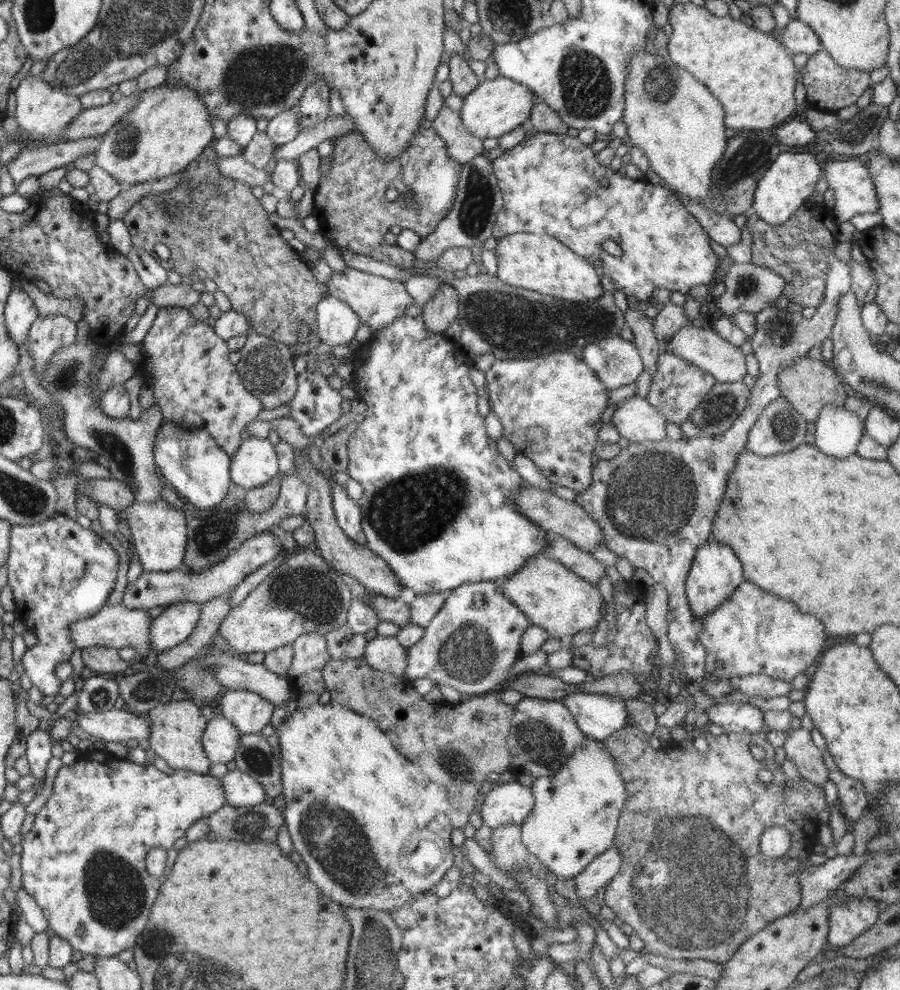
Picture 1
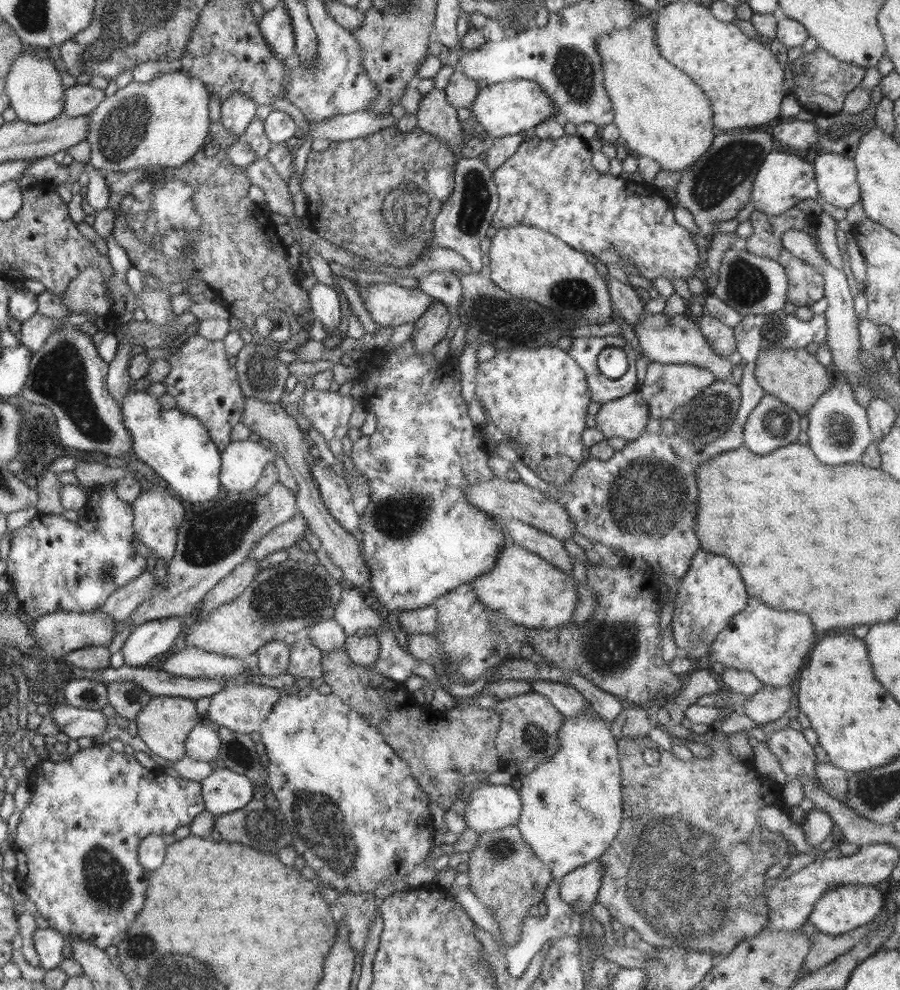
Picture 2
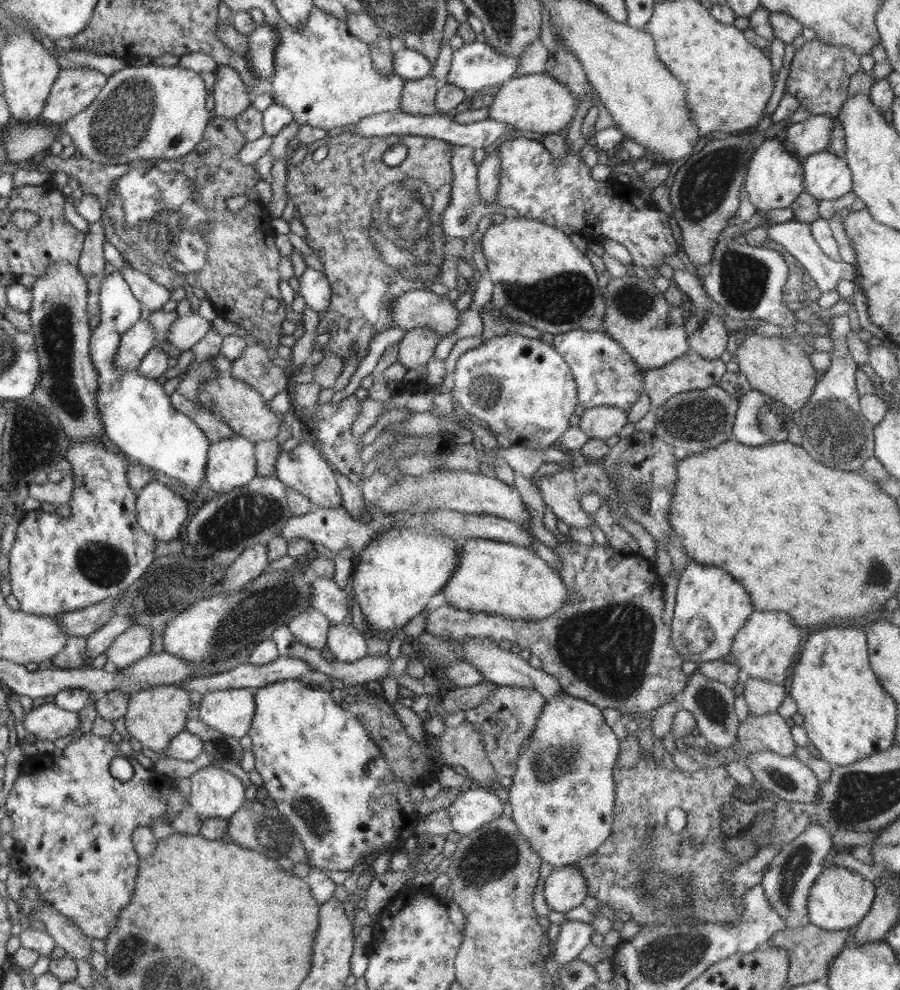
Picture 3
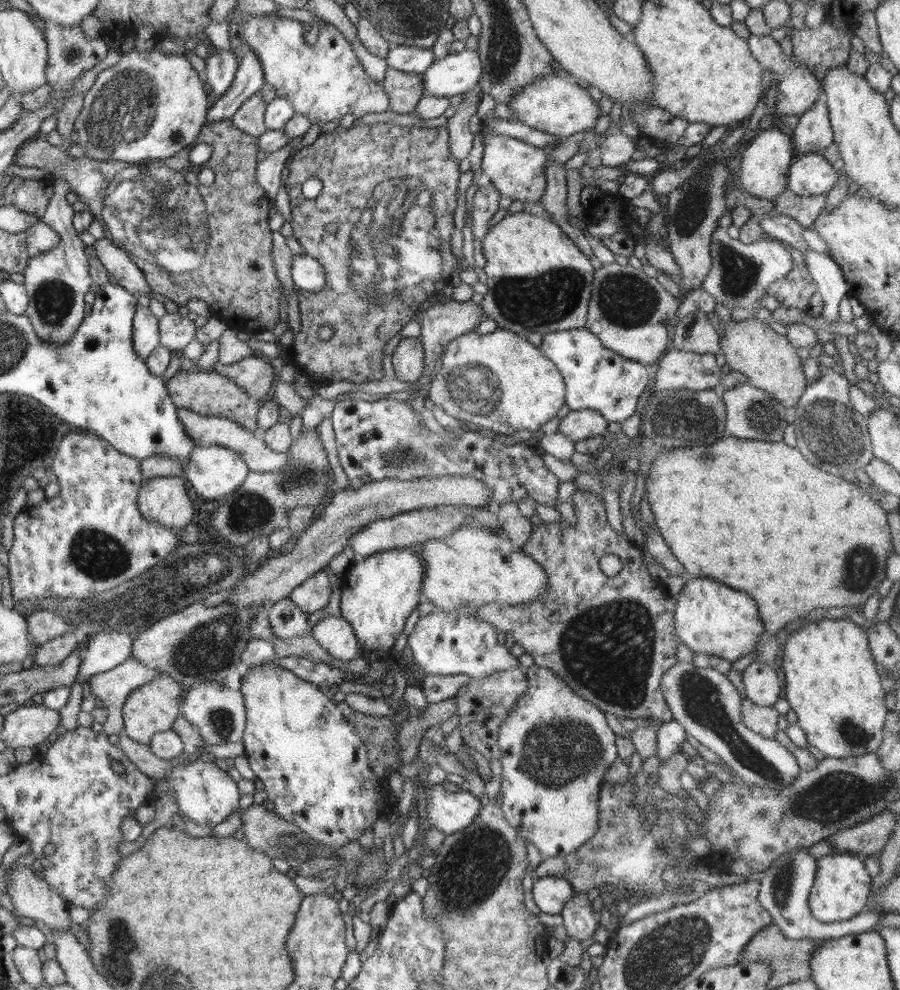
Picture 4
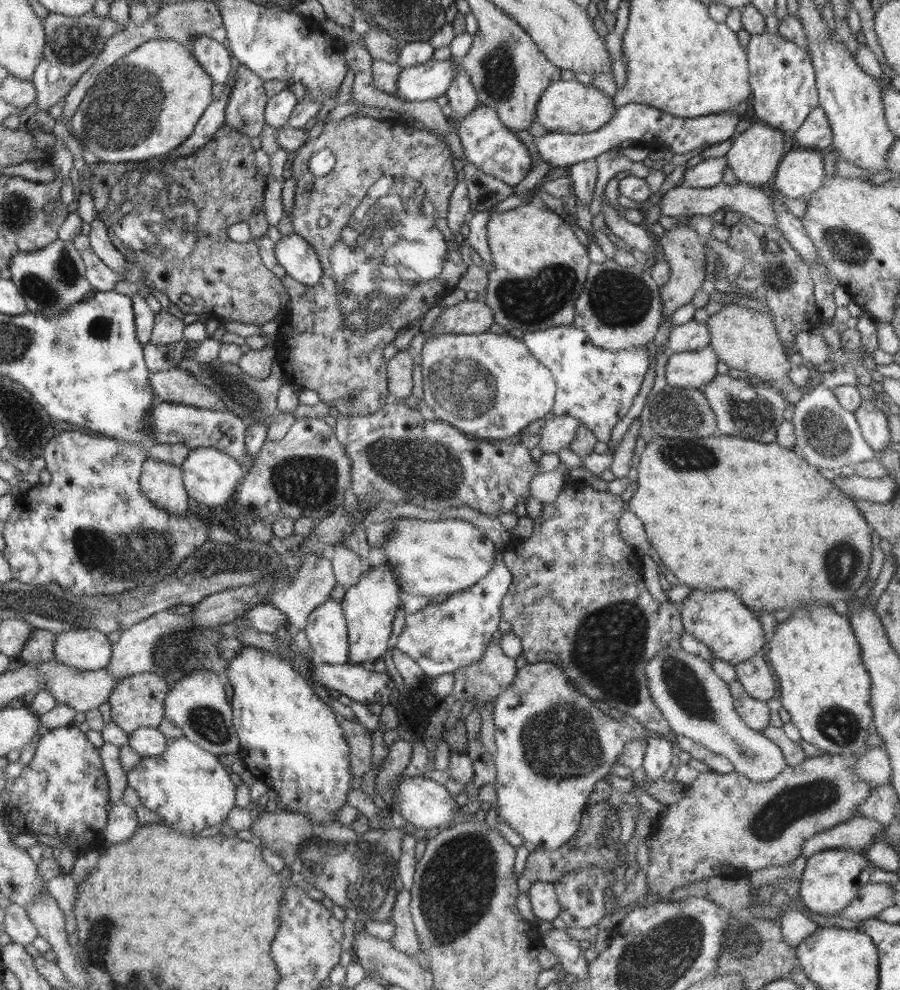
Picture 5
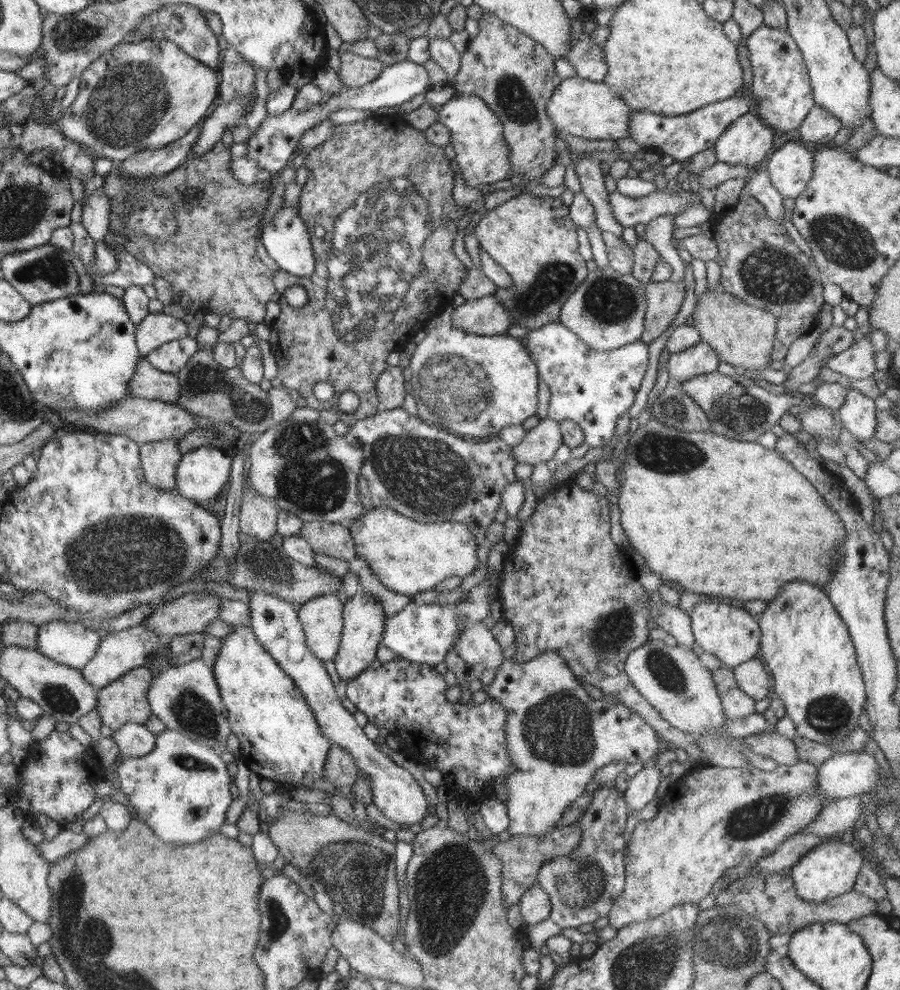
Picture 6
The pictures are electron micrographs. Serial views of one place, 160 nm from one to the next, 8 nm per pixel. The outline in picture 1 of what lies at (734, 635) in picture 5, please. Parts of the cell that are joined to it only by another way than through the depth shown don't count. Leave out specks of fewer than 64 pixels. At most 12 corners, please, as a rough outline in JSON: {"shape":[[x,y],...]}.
{"shape":[[728,544],[696,550],[685,593],[697,623],[744,581]]}

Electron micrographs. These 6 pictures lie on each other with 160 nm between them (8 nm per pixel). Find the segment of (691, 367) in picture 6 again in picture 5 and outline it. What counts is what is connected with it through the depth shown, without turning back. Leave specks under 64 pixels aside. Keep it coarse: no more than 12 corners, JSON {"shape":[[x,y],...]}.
{"shape":[[710,345],[673,353],[667,384],[700,390],[716,376]]}

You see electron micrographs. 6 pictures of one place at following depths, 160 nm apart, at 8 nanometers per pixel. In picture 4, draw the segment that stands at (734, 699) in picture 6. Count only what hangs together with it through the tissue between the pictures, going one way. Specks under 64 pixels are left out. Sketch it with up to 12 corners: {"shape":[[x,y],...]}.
{"shape":[[741,699],[743,723],[775,739],[777,710]]}

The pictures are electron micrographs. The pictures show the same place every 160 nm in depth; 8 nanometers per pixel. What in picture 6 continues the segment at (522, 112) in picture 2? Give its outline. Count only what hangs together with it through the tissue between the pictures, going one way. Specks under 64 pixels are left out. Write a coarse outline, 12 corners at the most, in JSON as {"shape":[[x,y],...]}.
{"shape":[[562,79],[547,104],[558,131],[629,136],[631,108],[603,82]]}

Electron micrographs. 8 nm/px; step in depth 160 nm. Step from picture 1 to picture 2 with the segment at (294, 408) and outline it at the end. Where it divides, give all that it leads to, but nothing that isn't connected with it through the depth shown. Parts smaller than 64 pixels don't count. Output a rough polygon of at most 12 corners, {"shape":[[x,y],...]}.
{"shape":[[306,389],[299,412],[322,434],[347,443],[351,395]]}

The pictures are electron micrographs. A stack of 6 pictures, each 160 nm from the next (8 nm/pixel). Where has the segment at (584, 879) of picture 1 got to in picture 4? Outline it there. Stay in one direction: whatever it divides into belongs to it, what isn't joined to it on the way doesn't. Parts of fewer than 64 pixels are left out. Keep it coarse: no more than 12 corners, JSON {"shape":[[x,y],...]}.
{"shape":[[539,877],[534,902],[546,914],[561,914],[577,893],[569,880]]}

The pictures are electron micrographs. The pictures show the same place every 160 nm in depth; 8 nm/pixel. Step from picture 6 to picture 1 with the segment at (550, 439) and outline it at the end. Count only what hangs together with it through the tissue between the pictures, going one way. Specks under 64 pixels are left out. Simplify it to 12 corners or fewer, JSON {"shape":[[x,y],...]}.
{"shape":[[627,398],[611,424],[630,443],[658,442],[667,420],[646,399]]}

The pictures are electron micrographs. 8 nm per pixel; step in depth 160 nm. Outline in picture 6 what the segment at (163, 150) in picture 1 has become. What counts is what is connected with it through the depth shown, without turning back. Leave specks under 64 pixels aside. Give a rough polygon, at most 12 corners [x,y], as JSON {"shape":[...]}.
{"shape":[[170,40],[119,43],[64,110],[25,118],[124,161],[183,136],[217,71]]}

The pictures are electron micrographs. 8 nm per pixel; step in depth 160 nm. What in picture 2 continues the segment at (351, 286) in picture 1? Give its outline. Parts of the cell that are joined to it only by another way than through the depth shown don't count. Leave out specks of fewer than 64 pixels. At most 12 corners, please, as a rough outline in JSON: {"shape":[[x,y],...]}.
{"shape":[[388,283],[360,288],[381,327],[416,323],[436,301]]}

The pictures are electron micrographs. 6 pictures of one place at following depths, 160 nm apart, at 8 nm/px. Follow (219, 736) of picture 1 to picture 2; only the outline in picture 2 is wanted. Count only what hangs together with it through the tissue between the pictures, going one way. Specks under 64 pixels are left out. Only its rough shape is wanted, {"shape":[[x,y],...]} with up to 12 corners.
{"shape":[[203,719],[185,740],[185,754],[210,762],[220,752],[216,727]]}

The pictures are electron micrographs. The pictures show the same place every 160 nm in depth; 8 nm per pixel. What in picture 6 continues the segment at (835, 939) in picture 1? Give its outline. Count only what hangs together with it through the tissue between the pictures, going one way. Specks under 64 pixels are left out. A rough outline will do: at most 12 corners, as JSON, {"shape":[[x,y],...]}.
{"shape":[[825,839],[790,867],[797,895],[816,904],[854,890],[854,841]]}

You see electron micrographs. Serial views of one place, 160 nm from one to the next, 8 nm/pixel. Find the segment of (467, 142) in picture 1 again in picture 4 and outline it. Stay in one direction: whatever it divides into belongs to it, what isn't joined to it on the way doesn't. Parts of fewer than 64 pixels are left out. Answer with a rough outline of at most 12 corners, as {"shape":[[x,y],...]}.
{"shape":[[388,68],[389,109],[415,114],[426,95],[419,75]]}

